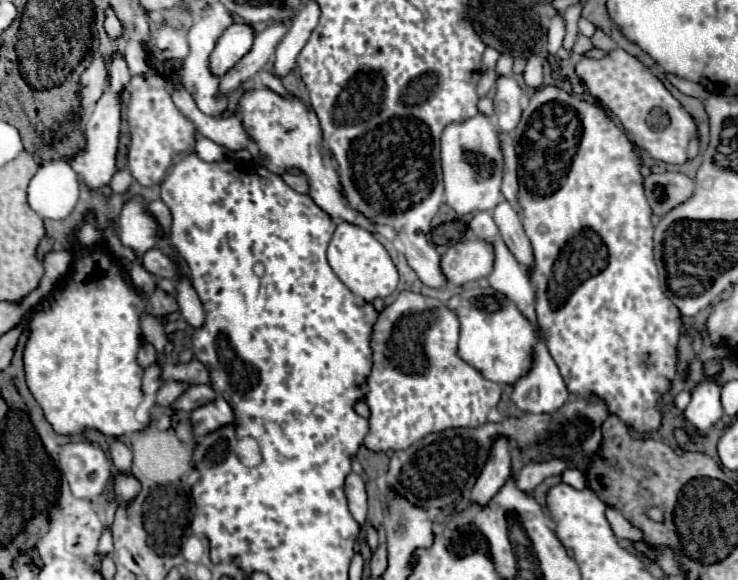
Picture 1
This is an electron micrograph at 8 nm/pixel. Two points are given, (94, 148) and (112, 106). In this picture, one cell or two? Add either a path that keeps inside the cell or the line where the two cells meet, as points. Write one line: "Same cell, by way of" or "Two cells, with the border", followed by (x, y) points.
Same cell, by way of (103, 127)

